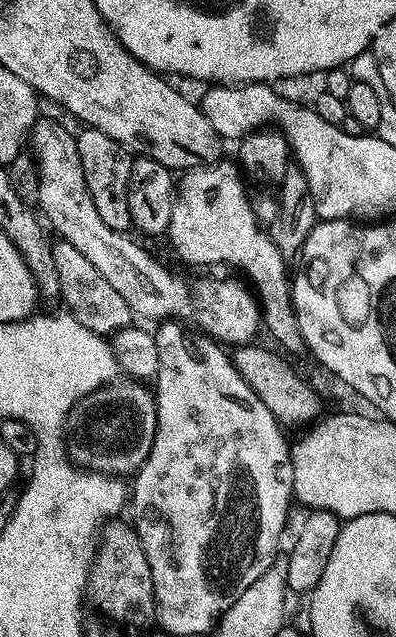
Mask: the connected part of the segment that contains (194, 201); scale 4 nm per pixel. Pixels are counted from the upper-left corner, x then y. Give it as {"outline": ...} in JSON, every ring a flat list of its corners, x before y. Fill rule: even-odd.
{"outline":[[224,159,217,165,207,165,204,169,193,169,187,177,178,182,175,194,175,210,171,220,169,238,175,244,175,249,191,265,232,265,244,273,242,276,253,286,260,302,275,305,275,337,291,353,303,353,307,348,299,320,295,318,295,303,291,299,293,288,292,278,287,278,288,262,283,260,274,236,268,230,261,228,257,223,251,206,252,198,247,195,243,186,244,178,238,164]]}

